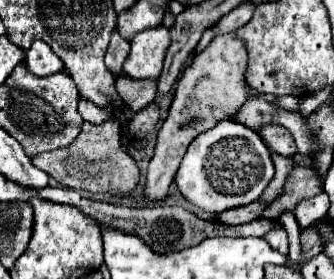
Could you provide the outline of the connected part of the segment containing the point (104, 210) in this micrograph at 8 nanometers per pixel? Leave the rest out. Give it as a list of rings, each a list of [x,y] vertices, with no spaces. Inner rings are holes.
[[[42,187],[42,189],[32,189],[32,193],[40,195],[42,199],[74,205],[84,215],[92,217],[94,221],[98,221],[104,227],[112,227],[112,229],[120,229],[120,231],[130,233],[130,235],[138,235],[156,253],[182,251],[190,245],[198,245],[206,237],[220,237],[220,235],[226,235],[226,237],[264,237],[272,229],[282,227],[278,221],[272,221],[272,219],[256,219],[248,225],[226,225],[226,223],[220,223],[220,221],[204,221],[204,219],[196,217],[194,213],[190,213],[182,207],[166,207],[166,205],[164,207],[144,207],[144,209],[118,207],[118,205],[110,205],[110,203],[102,203],[102,201],[84,199],[84,197],[80,197],[80,193],[76,189],[66,189],[66,187],[56,187],[56,189],[54,187]]]

